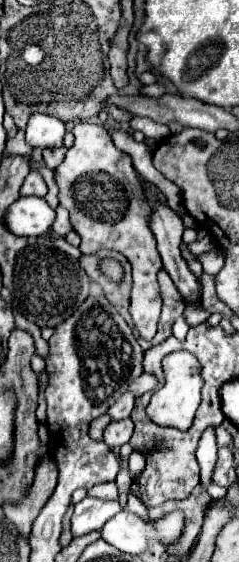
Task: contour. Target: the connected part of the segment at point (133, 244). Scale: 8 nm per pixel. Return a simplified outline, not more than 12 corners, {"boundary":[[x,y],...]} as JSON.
{"boundary":[[97,122],[55,168],[79,250],[133,266],[131,318],[157,332],[163,268],[151,206]]}

